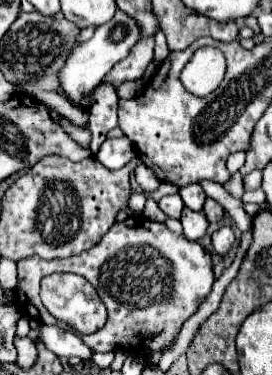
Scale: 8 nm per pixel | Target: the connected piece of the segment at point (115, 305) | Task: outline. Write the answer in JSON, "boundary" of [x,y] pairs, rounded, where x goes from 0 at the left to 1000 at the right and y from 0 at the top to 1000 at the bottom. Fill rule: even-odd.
{"boundary":[[[474,576],[460,592],[423,592],[379,640],[327,672],[232,693],[158,693],[143,683],[107,683],[63,699],[63,720],[63,821],[77,837],[99,843],[107,832],[107,843],[165,864],[224,869],[217,853],[202,853],[151,811],[147,760],[158,736],[195,725],[276,725],[349,763],[357,784],[393,816],[401,848],[364,885],[298,896],[298,907],[320,912],[342,939],[423,939],[430,928],[482,917],[496,901],[540,901],[555,917],[548,939],[607,939],[651,901],[665,864],[724,832],[732,811],[761,795],[790,752],[776,683],[724,645],[651,629],[607,597],[540,587],[533,576]]]}

